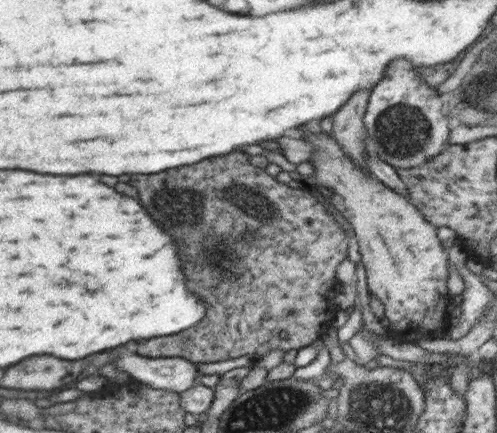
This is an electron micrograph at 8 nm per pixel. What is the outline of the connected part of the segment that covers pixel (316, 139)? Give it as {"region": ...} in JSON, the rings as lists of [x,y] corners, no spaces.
{"region":[[[310,123],[310,126],[306,126],[306,128],[300,128],[302,130],[302,134],[300,139],[304,139],[304,141],[308,141],[314,145],[314,154],[312,154],[312,158],[310,158],[310,163],[314,167],[314,174],[316,170],[316,182],[318,181],[318,188],[320,188],[320,192],[336,206],[336,210],[352,224],[352,228],[354,228],[354,232],[356,232],[356,240],[358,240],[358,244],[360,244],[360,254],[362,254],[361,263],[364,264],[367,276],[367,286],[369,288],[369,293],[375,295],[378,299],[380,299],[380,303],[383,306],[386,306],[386,318],[394,324],[394,328],[396,328],[396,332],[402,332],[404,328],[408,330],[408,326],[402,326],[404,324],[404,318],[416,318],[416,322],[414,322],[414,326],[416,326],[416,330],[418,330],[418,326],[424,326],[424,322],[428,324],[428,331],[426,332],[426,337],[442,337],[443,332],[446,332],[446,328],[448,328],[448,320],[450,319],[450,315],[448,314],[450,308],[449,304],[453,302],[453,296],[449,294],[447,279],[449,278],[448,270],[449,270],[449,260],[448,260],[448,252],[444,248],[444,245],[440,242],[440,237],[437,235],[438,230],[437,227],[430,224],[425,218],[424,215],[412,204],[407,197],[401,194],[396,194],[392,188],[388,188],[385,184],[382,184],[377,178],[375,178],[369,171],[364,172],[360,166],[356,166],[348,156],[346,156],[346,152],[340,148],[340,144],[332,134],[326,134],[318,128],[317,123]]]}

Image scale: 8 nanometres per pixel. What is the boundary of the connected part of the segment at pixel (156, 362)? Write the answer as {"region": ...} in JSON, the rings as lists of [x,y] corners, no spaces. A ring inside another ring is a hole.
{"region":[[[124,354],[118,362],[118,370],[126,372],[142,384],[154,389],[182,392],[196,384],[196,364],[173,357],[164,359],[146,358],[138,354]]]}

